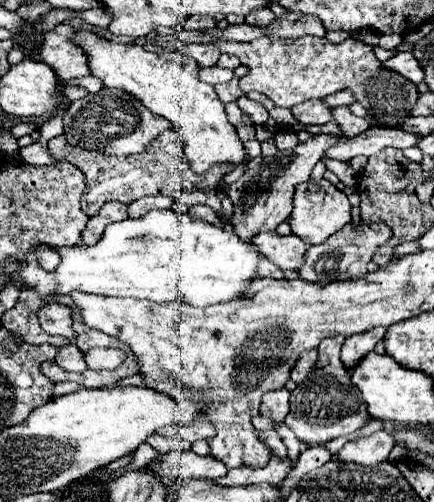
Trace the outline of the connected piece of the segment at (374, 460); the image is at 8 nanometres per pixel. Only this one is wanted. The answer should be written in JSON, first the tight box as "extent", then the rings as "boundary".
{"extent":[337,430,395,466],"boundary":[[[385,430],[367,436],[367,438],[359,438],[353,442],[347,442],[337,456],[345,462],[357,462],[363,466],[375,466],[379,462],[385,462],[389,458],[389,452],[393,450],[395,440],[391,438],[391,434],[387,434]]]}

